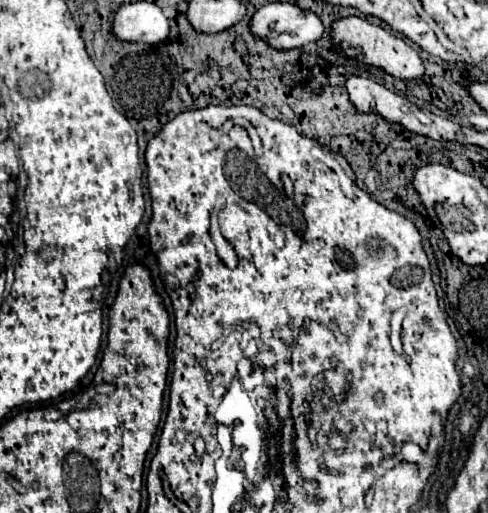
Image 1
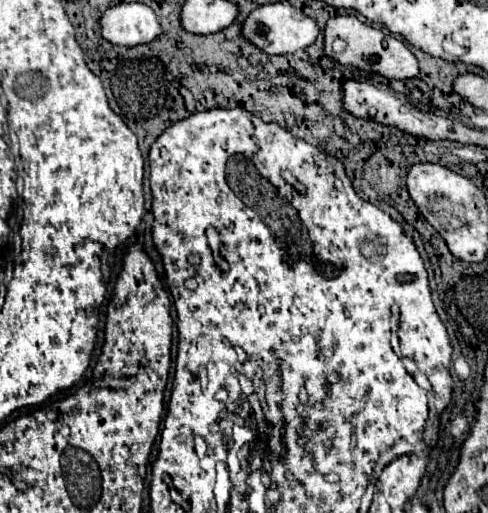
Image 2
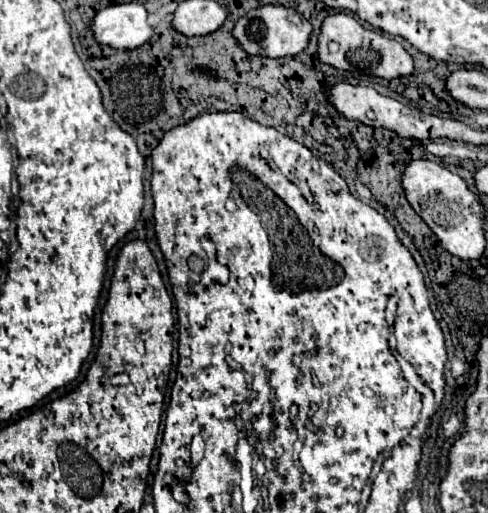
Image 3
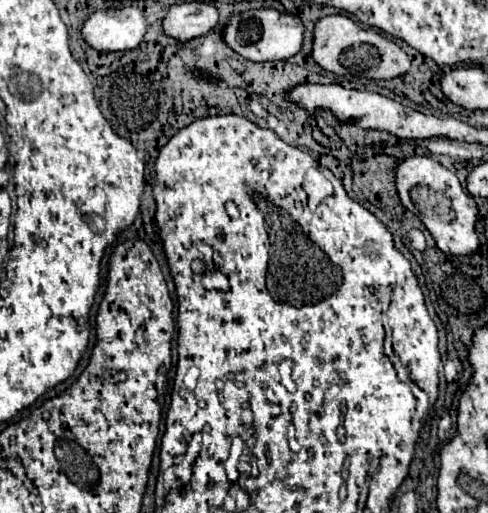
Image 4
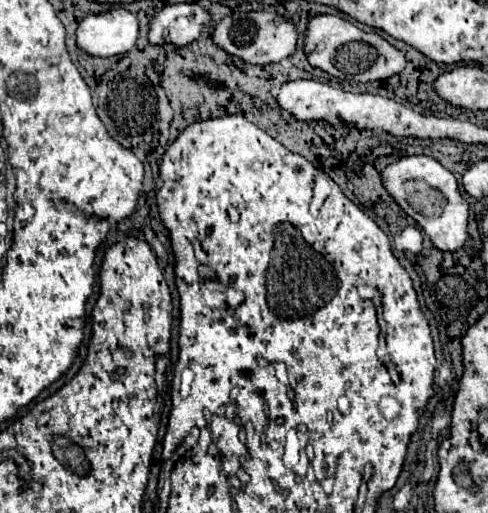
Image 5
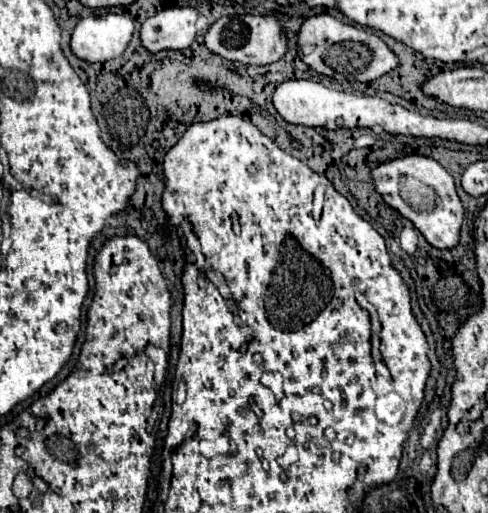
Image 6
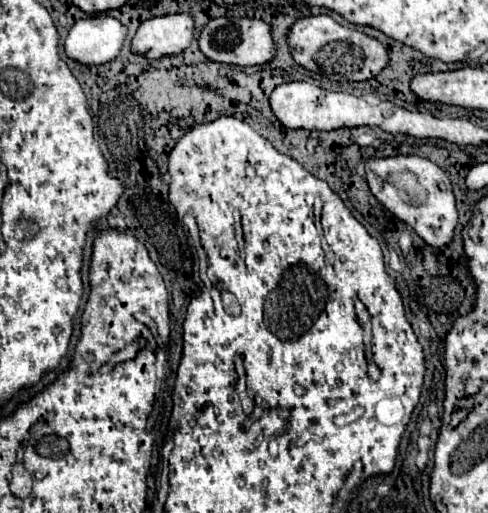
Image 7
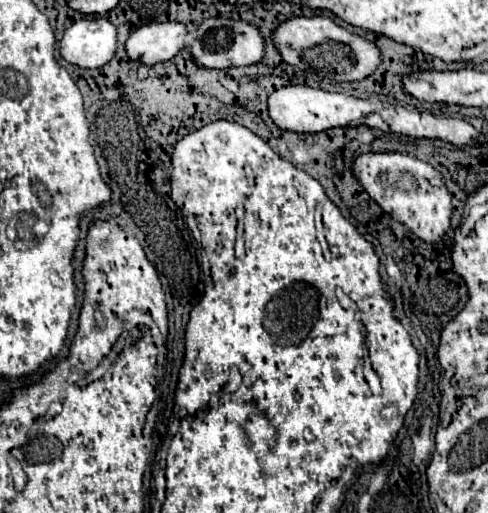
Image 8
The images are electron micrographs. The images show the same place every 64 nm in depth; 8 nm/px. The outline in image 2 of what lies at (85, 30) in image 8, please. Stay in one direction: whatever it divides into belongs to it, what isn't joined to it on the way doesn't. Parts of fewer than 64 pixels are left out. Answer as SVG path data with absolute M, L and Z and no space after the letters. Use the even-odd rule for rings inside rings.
M116 4L100 16L102 38L116 46L140 46L160 34L156 14L146 4Z

